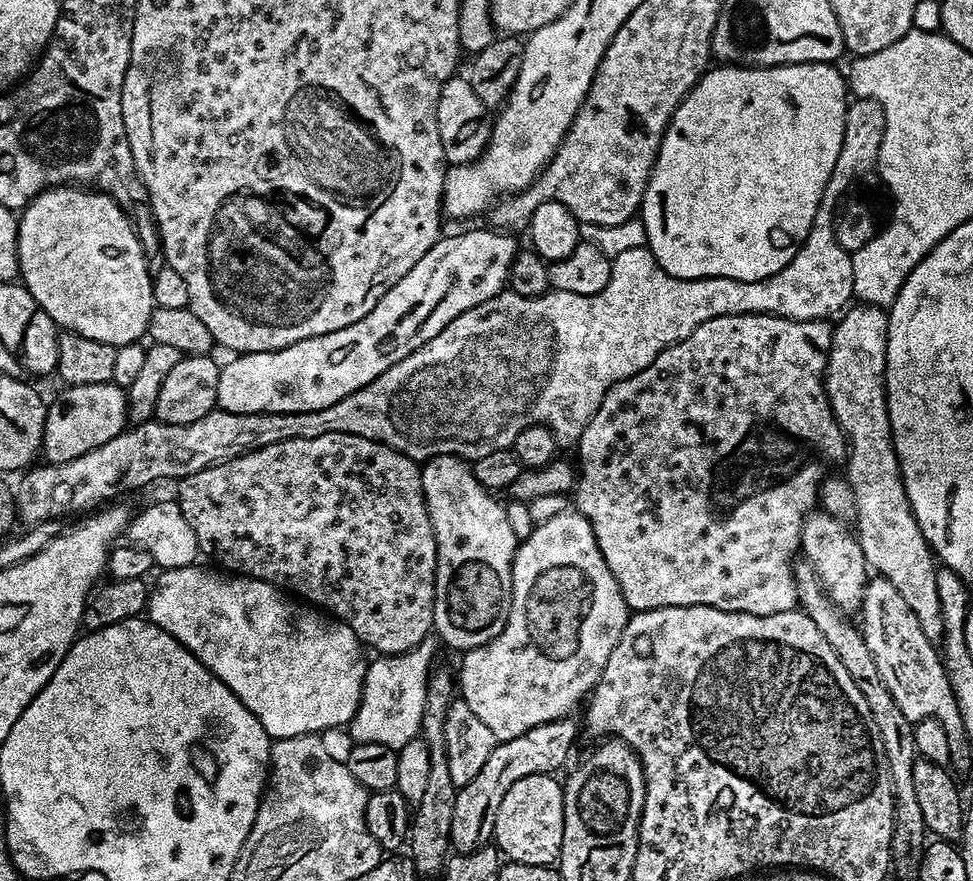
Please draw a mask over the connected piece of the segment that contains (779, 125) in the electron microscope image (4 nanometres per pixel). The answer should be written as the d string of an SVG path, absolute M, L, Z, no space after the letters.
M777 64L774 68L716 67L720 68L713 67L705 71L687 98L676 107L676 113L664 132L660 153L656 156L648 188L644 191L642 219L648 235L646 247L654 254L662 270L683 280L701 280L707 276L761 280L778 274L782 266L791 262L810 234L814 214L818 214L818 202L822 202L826 182L830 182L830 174L834 174L834 162L838 162L838 150L842 150L844 115L850 103L846 95L846 80L832 64Z

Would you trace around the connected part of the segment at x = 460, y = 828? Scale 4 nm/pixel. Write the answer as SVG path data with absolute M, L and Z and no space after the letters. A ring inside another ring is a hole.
M572 718L546 722L542 726L534 726L534 730L526 730L518 738L501 740L496 749L486 758L478 775L470 778L466 786L456 793L454 802L454 820L450 822L450 844L457 853L473 852L485 847L493 839L494 822L500 817L498 806L502 806L502 798L518 778L526 778L530 774L552 774L568 760L572 752L572 743L576 740L576 724Z

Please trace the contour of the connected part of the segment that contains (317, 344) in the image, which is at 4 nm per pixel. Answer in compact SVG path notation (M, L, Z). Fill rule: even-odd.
M485 228L460 232L457 236L441 235L440 240L430 246L426 254L422 254L414 270L403 276L389 292L382 294L378 306L374 306L374 310L366 314L366 318L330 334L294 342L277 352L245 352L232 358L228 365L225 363L220 369L217 405L223 411L234 414L313 412L326 406L334 406L334 402L362 390L370 382L374 382L374 378L390 370L390 366L402 362L402 358L426 346L430 338L438 338L438 334L442 334L442 330L446 330L446 326L450 326L450 322L454 322L458 314L477 308L482 302L505 291L510 266L518 251L517 237L504 230Z

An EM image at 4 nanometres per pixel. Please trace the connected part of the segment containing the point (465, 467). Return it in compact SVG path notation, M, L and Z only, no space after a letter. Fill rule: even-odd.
M436 456L420 469L420 481L432 529L436 535L436 597L434 598L435 635L440 635L452 648L477 648L502 634L512 601L512 559L516 540L503 503L495 500L472 473L472 464L459 456Z

